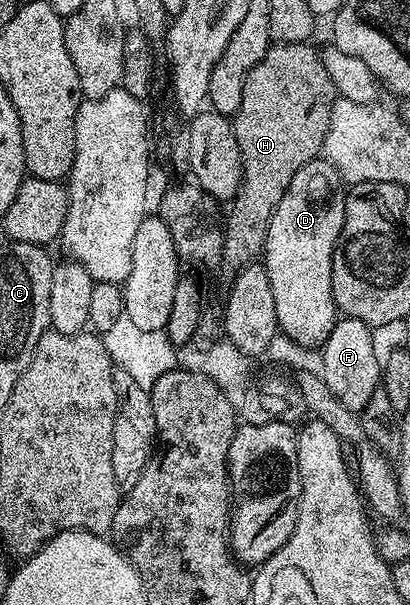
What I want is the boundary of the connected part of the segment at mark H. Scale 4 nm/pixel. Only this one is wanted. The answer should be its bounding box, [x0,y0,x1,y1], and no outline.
[219,43,334,277]

